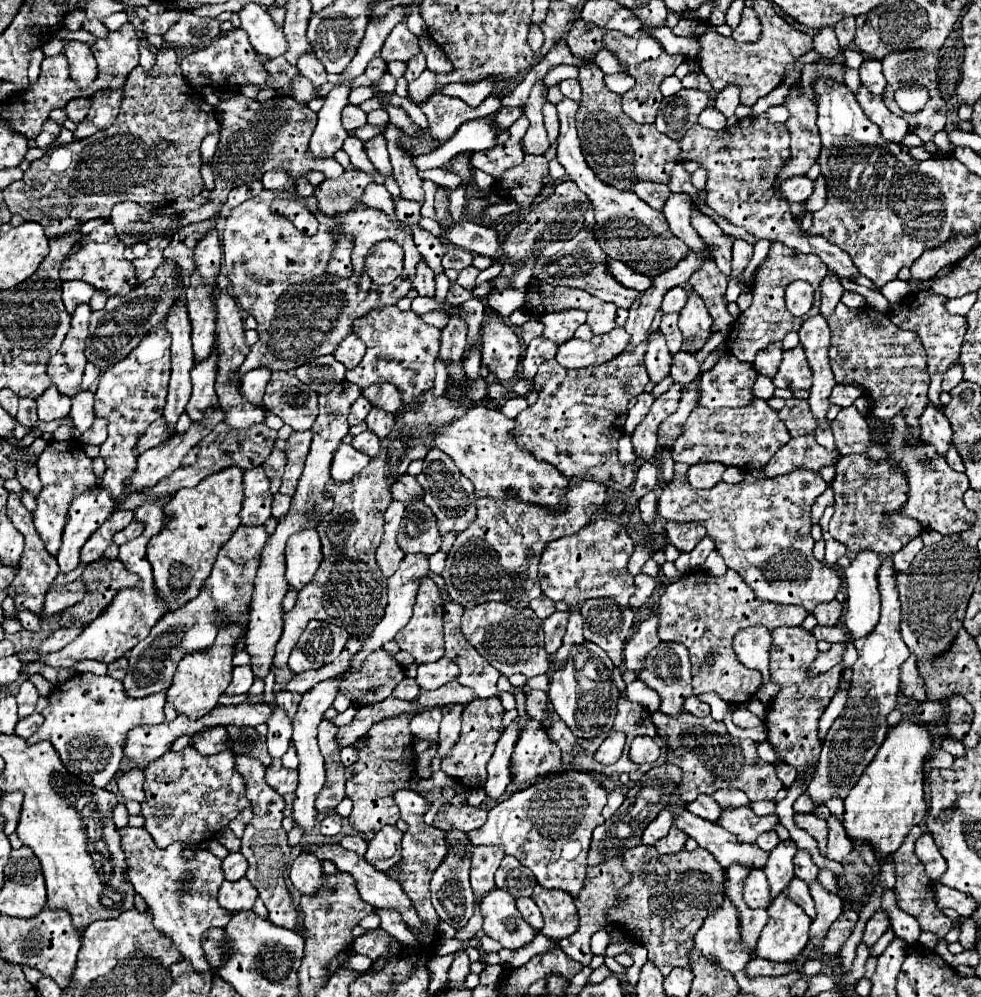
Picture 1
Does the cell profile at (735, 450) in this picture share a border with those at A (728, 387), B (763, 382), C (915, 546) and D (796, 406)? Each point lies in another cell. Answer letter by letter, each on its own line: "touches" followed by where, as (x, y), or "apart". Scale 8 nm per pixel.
A: touches (723, 406)
B: touches (760, 397)
C: apart
D: touches (784, 424)

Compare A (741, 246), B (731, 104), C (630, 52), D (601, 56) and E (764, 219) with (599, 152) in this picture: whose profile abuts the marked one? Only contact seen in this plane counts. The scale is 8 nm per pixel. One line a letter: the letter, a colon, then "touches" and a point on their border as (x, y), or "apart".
A: apart
B: apart
C: touches (630, 116)
D: touches (598, 66)
E: touches (681, 150)

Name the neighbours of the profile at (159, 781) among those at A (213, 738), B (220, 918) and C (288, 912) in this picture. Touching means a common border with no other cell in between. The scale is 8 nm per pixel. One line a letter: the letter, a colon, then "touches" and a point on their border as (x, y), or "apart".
A: touches (208, 754)
B: touches (168, 845)
C: touches (243, 779)

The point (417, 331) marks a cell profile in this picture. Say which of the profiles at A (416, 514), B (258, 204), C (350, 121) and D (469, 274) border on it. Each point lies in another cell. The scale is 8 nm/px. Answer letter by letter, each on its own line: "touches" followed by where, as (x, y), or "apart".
A: apart
B: touches (369, 312)
C: apart
D: apart

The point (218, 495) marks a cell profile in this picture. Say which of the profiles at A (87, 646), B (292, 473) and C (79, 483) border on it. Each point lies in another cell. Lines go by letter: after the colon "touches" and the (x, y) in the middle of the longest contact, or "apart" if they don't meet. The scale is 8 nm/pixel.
A: touches (150, 563)
B: apart
C: apart

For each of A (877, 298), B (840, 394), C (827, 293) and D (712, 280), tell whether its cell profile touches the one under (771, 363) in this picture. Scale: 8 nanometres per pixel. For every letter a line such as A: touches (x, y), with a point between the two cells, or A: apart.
A: apart
B: apart
C: apart
D: apart

